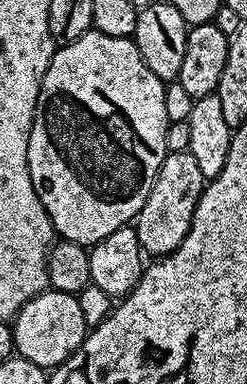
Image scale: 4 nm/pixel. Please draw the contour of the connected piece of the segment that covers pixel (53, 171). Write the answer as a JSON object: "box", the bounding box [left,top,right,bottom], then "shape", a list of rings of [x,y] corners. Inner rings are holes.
{"box":[27,30,170,249],"shape":[[[92,30],[83,33],[83,37],[79,37],[79,41],[62,43],[54,50],[51,65],[47,65],[47,73],[43,73],[43,81],[35,105],[29,144],[27,145],[27,165],[29,166],[31,185],[43,205],[43,209],[47,209],[47,217],[51,221],[54,232],[61,239],[75,241],[80,247],[86,249],[94,247],[99,241],[103,241],[103,237],[111,237],[111,233],[115,233],[115,229],[130,226],[136,220],[137,214],[143,209],[143,205],[147,205],[147,197],[151,193],[151,185],[155,185],[159,165],[163,165],[169,151],[167,129],[170,121],[167,117],[167,105],[165,104],[166,86],[166,80],[155,77],[155,73],[151,73],[147,61],[143,61],[143,53],[139,53],[136,43],[127,37],[107,37],[107,33]]]}

